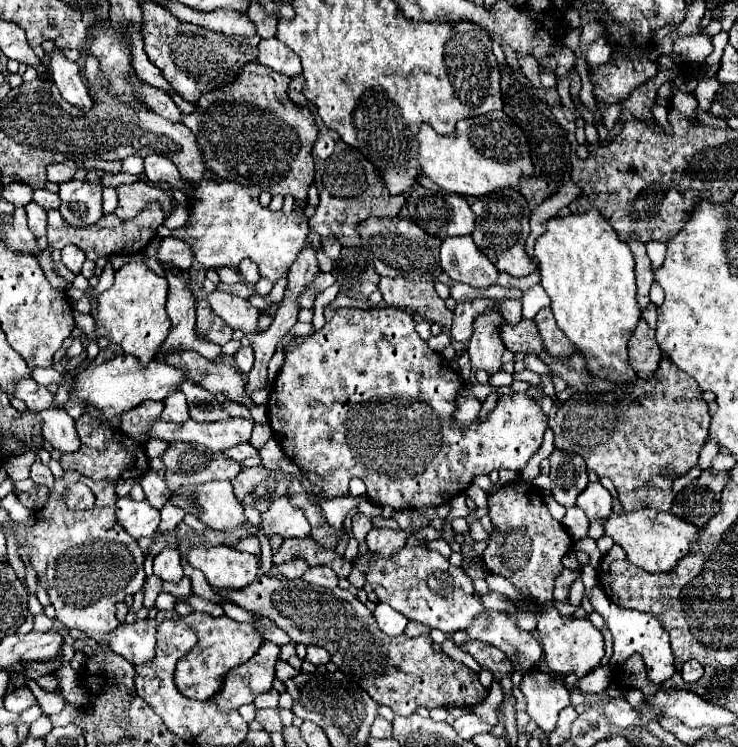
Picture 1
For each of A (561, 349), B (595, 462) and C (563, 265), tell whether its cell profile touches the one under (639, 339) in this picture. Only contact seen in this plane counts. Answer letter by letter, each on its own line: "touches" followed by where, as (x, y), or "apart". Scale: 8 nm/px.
A: apart
B: touches (653, 375)
C: touches (627, 349)

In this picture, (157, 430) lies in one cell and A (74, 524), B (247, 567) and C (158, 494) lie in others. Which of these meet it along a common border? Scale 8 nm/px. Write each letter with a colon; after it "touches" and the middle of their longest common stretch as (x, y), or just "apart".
A: apart
B: apart
C: apart

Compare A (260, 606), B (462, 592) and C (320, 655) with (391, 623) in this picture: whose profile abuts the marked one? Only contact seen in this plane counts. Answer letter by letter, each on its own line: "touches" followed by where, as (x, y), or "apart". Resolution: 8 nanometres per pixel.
A: touches (381, 629)
B: touches (395, 609)
C: apart

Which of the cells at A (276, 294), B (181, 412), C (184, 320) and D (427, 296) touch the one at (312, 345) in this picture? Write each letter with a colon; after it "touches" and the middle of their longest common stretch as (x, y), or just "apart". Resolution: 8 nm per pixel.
A: apart
B: apart
C: apart
D: touches (398, 307)

